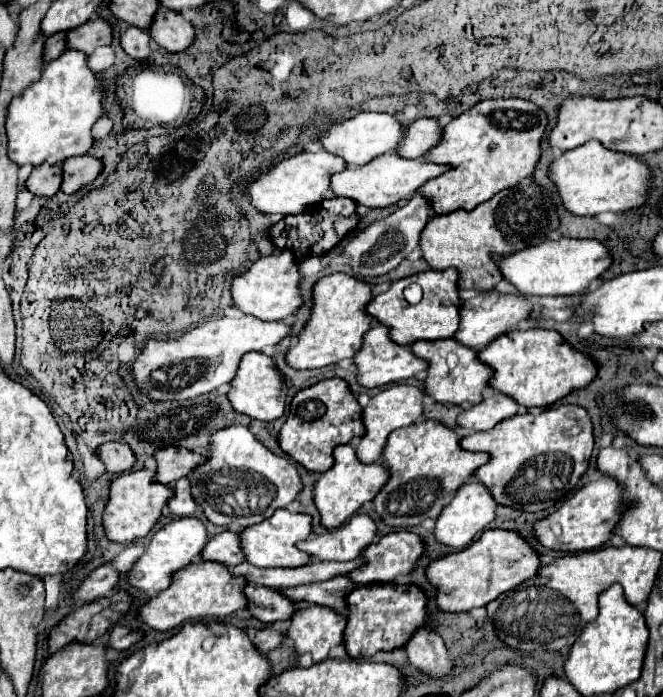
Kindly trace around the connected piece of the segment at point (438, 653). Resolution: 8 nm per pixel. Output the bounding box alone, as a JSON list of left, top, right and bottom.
[406,631,454,679]

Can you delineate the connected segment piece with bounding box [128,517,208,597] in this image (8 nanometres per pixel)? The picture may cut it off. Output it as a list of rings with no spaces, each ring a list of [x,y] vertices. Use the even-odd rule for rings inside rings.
[[[182,517],[178,521],[172,521],[168,523],[166,527],[162,527],[154,537],[152,541],[148,543],[148,549],[146,553],[136,561],[136,565],[130,569],[128,573],[128,579],[130,579],[130,585],[142,589],[144,593],[148,593],[148,597],[154,597],[168,589],[174,581],[174,575],[176,571],[184,569],[186,565],[198,561],[202,557],[202,549],[206,547],[208,543],[208,531],[204,527],[204,523],[196,517]]]

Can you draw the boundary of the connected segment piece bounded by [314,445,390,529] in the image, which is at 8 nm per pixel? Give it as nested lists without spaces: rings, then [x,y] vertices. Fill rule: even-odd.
[[[338,445],[334,449],[332,469],[320,477],[320,481],[316,483],[316,489],[314,489],[314,503],[320,511],[322,525],[328,529],[336,529],[336,527],[344,525],[366,501],[372,501],[382,491],[382,487],[384,487],[384,483],[388,483],[388,479],[390,479],[390,471],[388,471],[388,467],[384,467],[384,463],[366,465],[358,459],[352,445]]]

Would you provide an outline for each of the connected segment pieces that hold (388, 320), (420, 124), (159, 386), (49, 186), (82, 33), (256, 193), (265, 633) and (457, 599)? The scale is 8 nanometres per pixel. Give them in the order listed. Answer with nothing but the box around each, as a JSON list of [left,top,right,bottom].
[[366,269,462,345],[398,119,444,159],[132,315,292,401],[26,163,62,197],[68,17,112,55],[248,151,348,215],[252,627,286,653],[426,529,540,611]]

